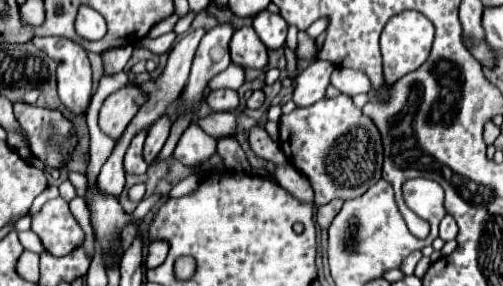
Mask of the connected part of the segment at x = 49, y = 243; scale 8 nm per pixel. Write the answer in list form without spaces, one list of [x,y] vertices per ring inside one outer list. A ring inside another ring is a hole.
[[[62,197],[48,201],[32,219],[32,231],[44,243],[44,249],[56,257],[64,257],[82,245],[84,231]]]

